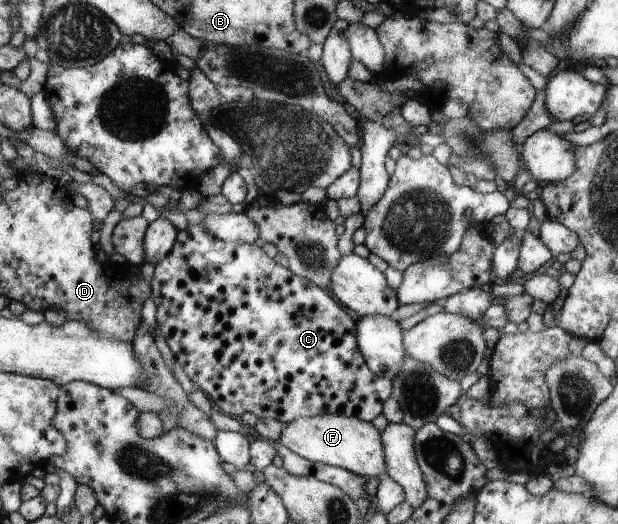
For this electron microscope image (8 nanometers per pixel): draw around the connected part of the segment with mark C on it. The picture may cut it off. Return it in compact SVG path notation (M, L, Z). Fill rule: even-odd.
M202 224L187 225L177 231L176 241L171 252L156 264L151 280L153 302L156 306L156 322L159 322L161 336L165 338L174 360L183 368L183 372L193 380L212 402L213 408L227 416L241 418L245 412L252 412L258 419L273 419L284 425L299 417L310 417L322 414L359 417L361 420L372 422L385 409L385 402L393 396L393 380L375 373L365 361L358 349L357 329L355 320L339 306L329 291L323 290L308 280L295 276L285 266L273 262L257 244L239 244L233 246L231 241L224 241L203 228Z

